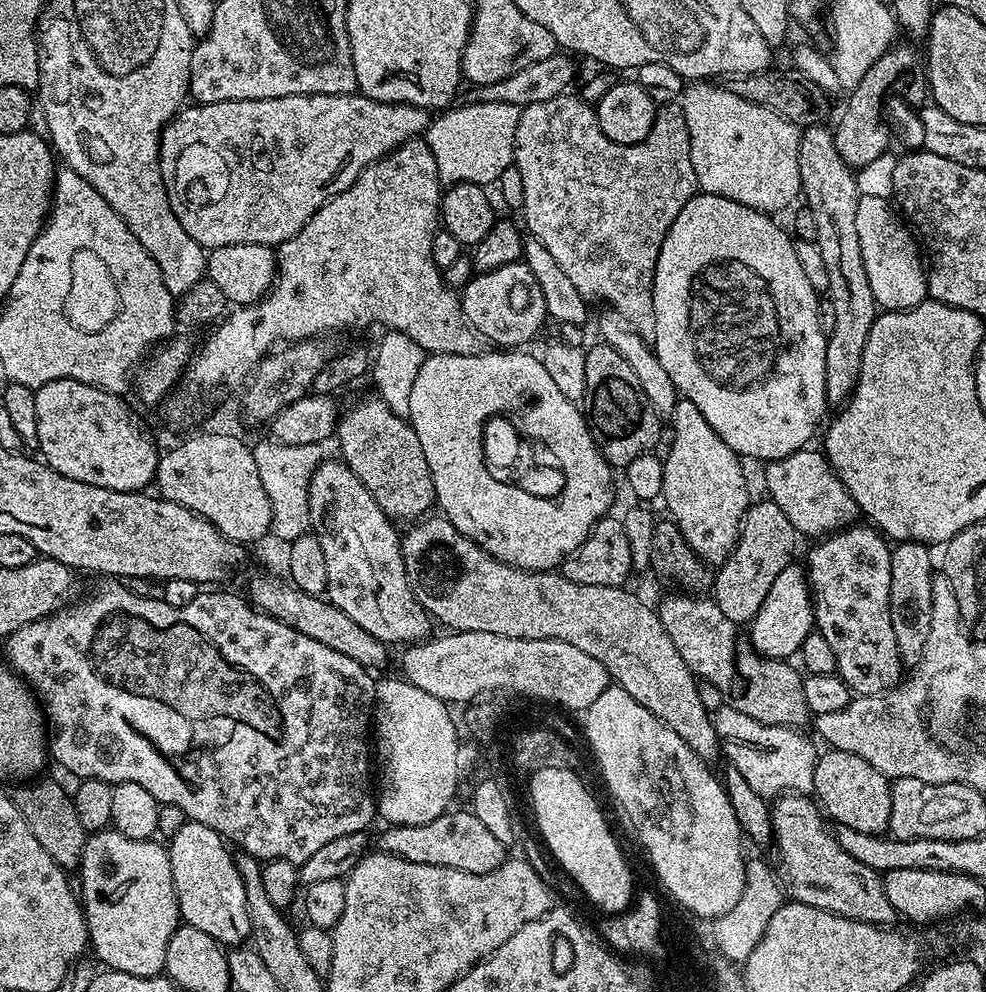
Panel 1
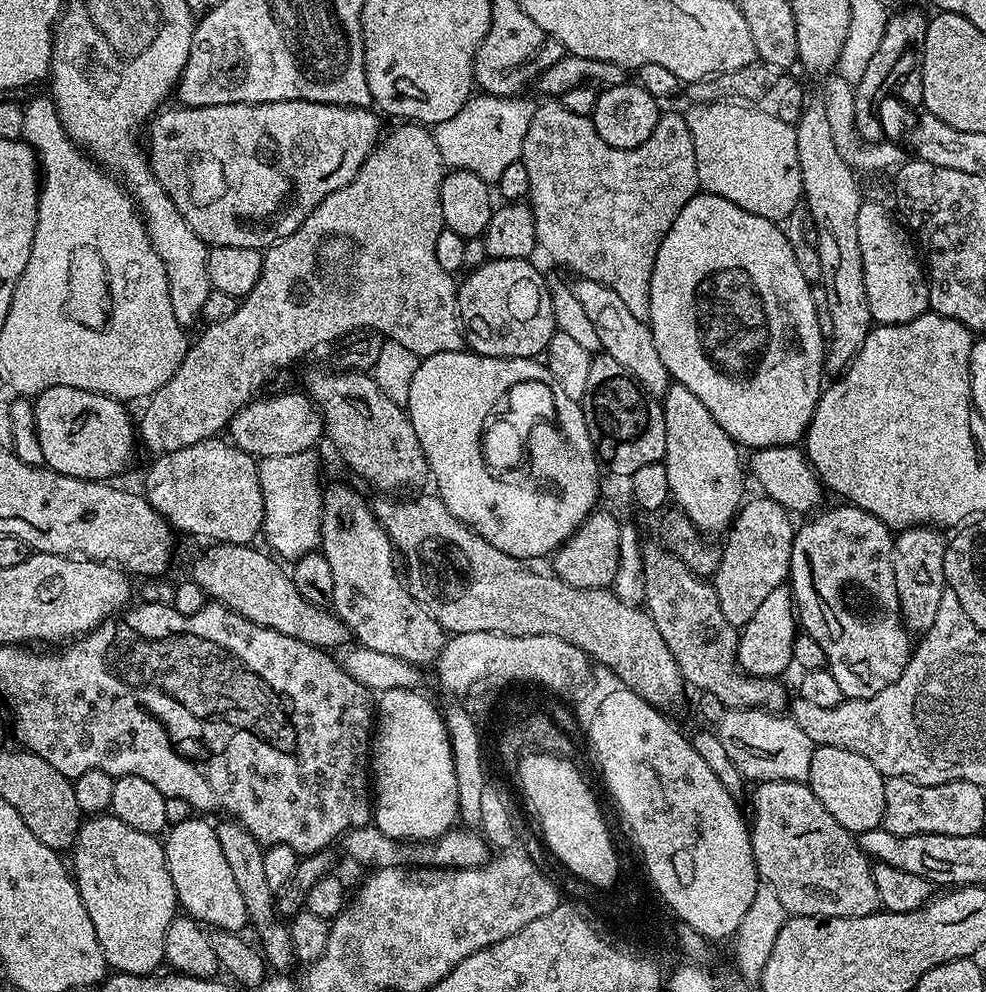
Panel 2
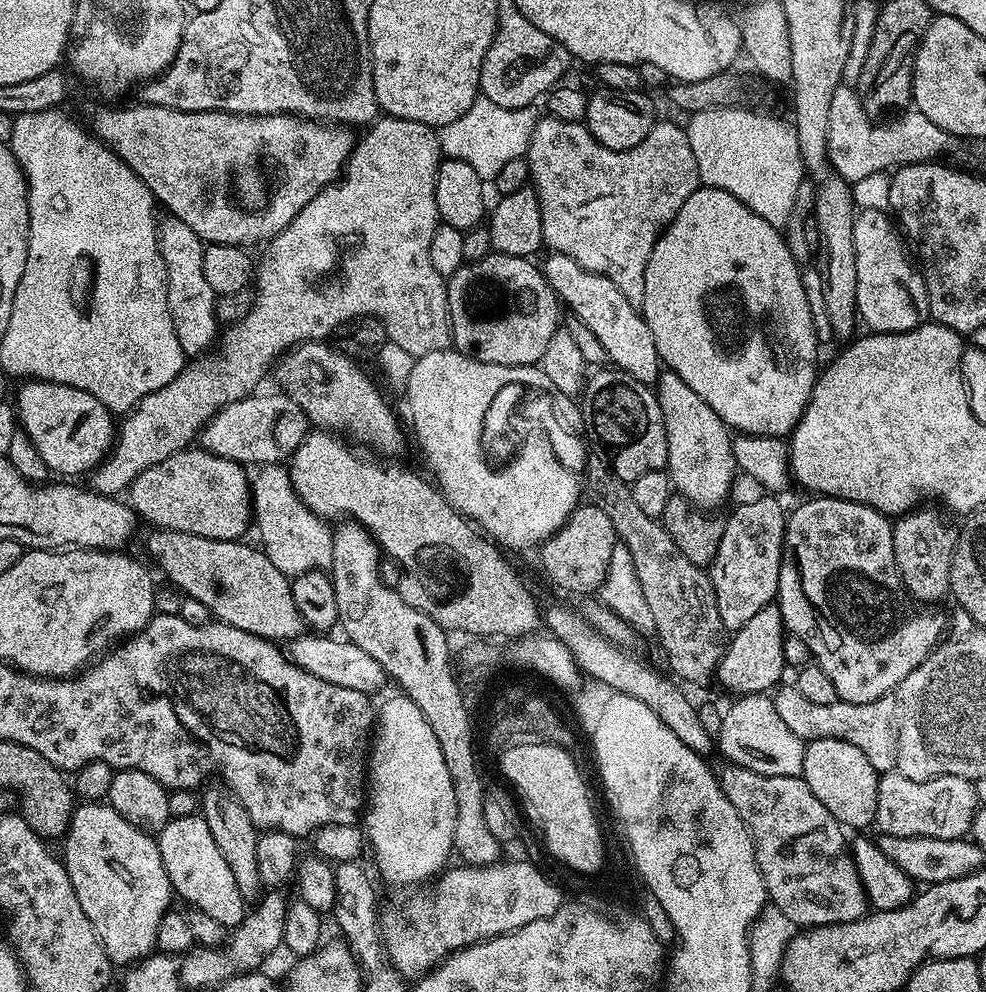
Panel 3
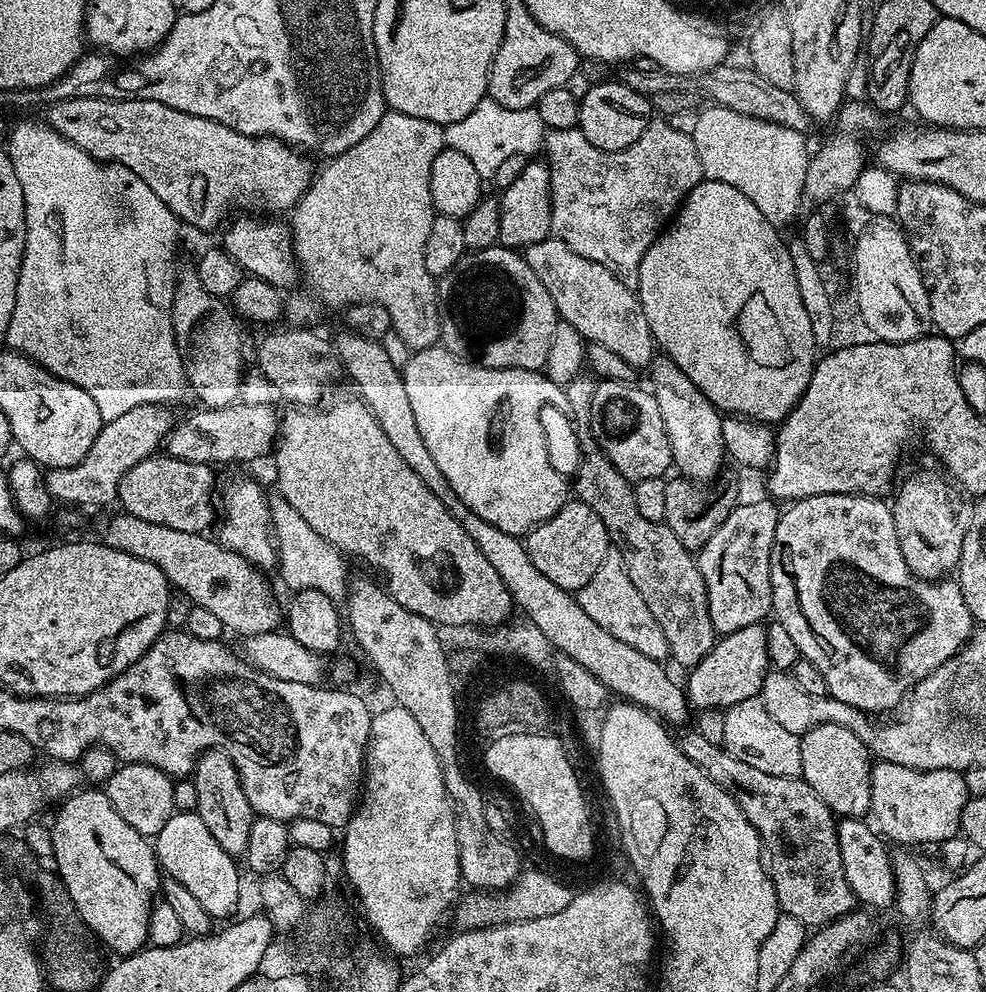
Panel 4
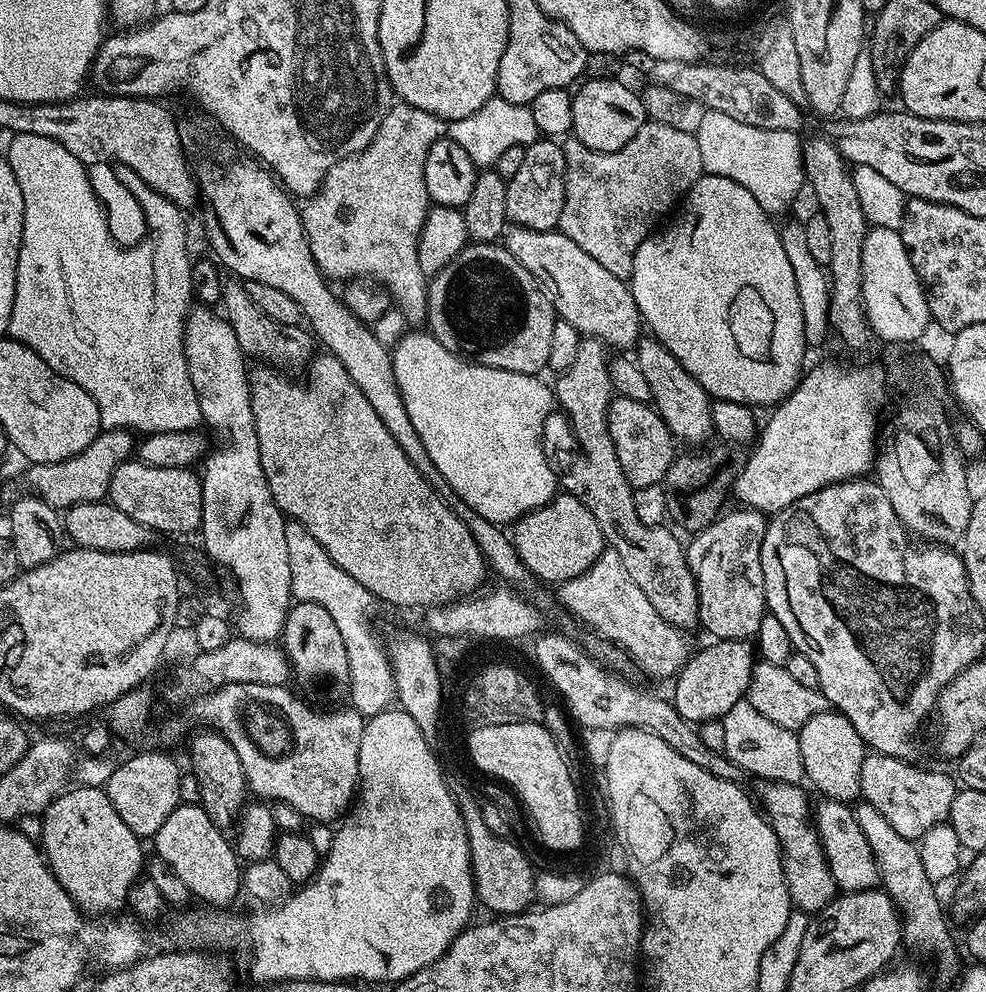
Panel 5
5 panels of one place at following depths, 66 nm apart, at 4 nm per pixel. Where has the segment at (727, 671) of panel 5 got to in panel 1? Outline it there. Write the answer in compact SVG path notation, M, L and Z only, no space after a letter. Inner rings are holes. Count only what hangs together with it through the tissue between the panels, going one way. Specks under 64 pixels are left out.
M793 562L778 574L774 586L766 593L766 602L750 622L750 639L761 656L771 660L788 660L799 653L809 635L814 632L816 610L812 603L812 586L805 565Z

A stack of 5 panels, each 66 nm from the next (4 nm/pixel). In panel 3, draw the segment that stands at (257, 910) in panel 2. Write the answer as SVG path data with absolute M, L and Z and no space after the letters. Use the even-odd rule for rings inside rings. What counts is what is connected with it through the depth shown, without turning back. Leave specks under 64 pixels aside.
M212 783L203 789L200 796L199 815L203 816L206 826L210 826L210 834L218 846L218 851L222 853L222 859L230 865L230 870L234 870L234 882L238 882L238 890L244 897L252 898L252 895L256 891L259 893L262 888L258 872L258 838L260 832L250 818L250 814L246 812L246 806L236 795L223 783Z

